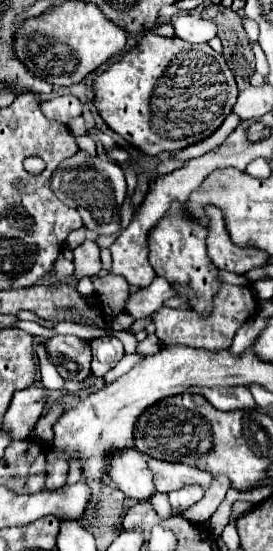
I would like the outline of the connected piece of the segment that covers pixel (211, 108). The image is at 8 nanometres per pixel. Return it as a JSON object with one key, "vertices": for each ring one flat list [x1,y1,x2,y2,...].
{"vertices":[[148,32,132,50,112,62,94,80,94,106,102,120,128,144,148,156,158,156,160,152,172,154,202,142,222,126,224,118,232,112,236,98,236,80,222,54,214,52,208,44,190,44,178,36,162,38,156,32]]}

